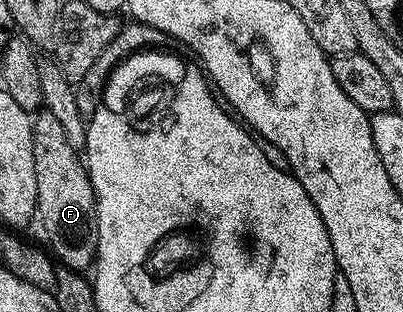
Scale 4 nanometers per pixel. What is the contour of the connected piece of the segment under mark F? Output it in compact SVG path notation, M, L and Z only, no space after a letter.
M46 108L34 115L33 169L37 172L37 222L47 233L50 253L70 270L92 269L99 249L99 217L95 215L95 193L80 151L69 144L61 124Z

